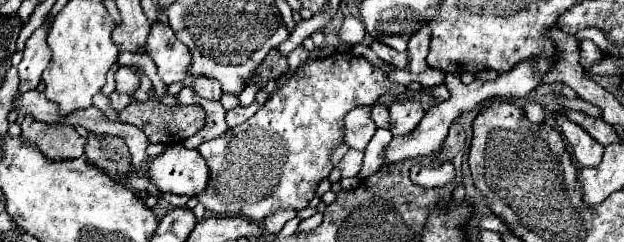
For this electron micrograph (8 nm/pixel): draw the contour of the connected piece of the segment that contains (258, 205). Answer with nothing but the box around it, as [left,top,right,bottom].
[195,52,405,222]

